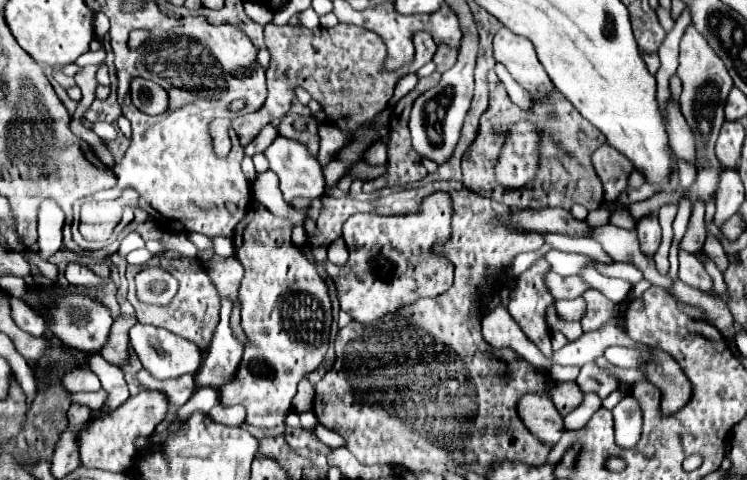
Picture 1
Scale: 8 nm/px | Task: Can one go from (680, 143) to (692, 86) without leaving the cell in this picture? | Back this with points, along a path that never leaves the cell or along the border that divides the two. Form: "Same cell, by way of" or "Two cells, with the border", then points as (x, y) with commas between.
Two cells, with the border (679, 103), (683, 117), (685, 117), (691, 131), (694, 131), (695, 134), (697, 150), (695, 164)

